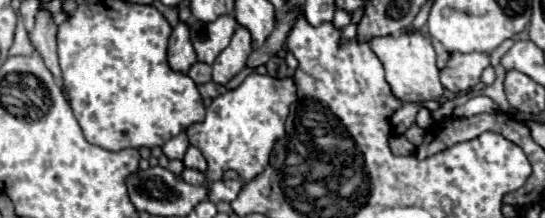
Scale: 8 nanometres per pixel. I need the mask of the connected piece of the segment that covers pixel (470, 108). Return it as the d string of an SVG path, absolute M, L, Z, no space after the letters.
M474 96L474 98L470 98L466 104L462 104L462 106L456 106L454 108L454 116L458 116L458 118L462 118L462 116L474 116L474 114L484 114L484 112L488 112L488 114L494 114L498 110L498 104L492 100L492 98L488 98L488 96Z

